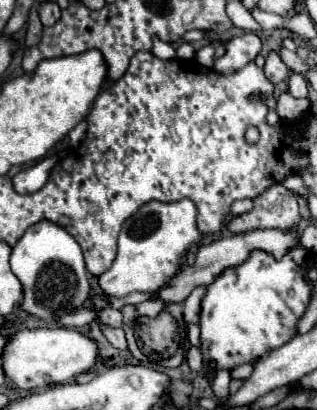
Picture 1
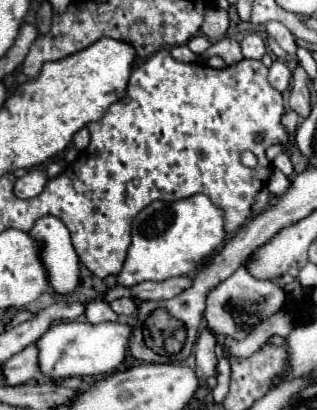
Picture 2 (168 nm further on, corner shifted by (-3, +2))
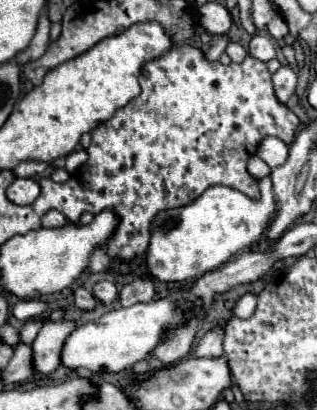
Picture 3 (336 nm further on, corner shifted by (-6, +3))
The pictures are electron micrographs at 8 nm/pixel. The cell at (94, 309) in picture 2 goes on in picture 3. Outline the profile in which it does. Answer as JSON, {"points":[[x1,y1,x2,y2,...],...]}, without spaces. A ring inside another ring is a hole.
{"points":[[78,287,78,289,74,291,74,303,76,303,78,309,84,309,84,311,90,311,90,309,96,307,96,299,94,299,92,293,86,291,84,287]]}

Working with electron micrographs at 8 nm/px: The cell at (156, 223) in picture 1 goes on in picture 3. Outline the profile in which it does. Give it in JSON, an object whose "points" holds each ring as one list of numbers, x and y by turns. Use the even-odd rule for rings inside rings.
{"points":[[270,177,258,181,260,197,246,197,242,191,214,185,206,189,194,203,178,209,162,211,152,223,148,247,148,269,158,281,186,281,202,277,208,271,222,267,232,255,256,243,270,225,276,211]]}

